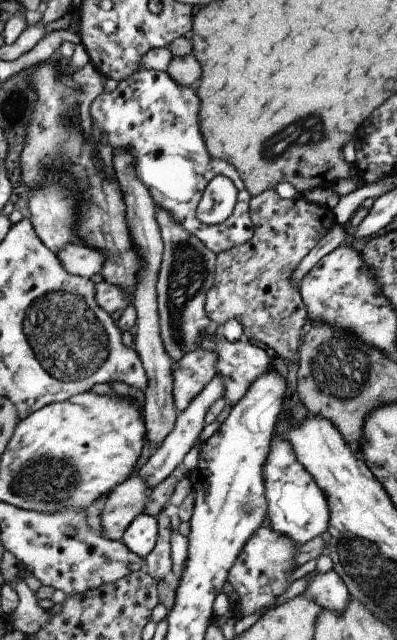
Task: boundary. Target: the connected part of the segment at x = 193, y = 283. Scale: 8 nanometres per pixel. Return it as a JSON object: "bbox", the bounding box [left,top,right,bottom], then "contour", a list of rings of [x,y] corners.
{"bbox":[154,207,220,362],"contour":[[[155,207],[154,219],[163,243],[155,283],[159,338],[164,351],[173,362],[181,359],[184,353],[198,348],[199,341],[204,336],[220,330],[213,321],[205,316],[203,310],[205,295],[213,284],[215,253],[202,244],[197,237],[188,233],[180,224],[177,224],[164,208]]]}

